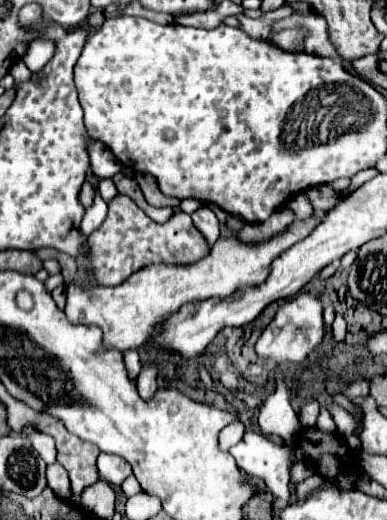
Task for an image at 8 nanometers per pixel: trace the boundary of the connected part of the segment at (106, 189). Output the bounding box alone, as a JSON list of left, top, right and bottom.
[98,178,118,203]

